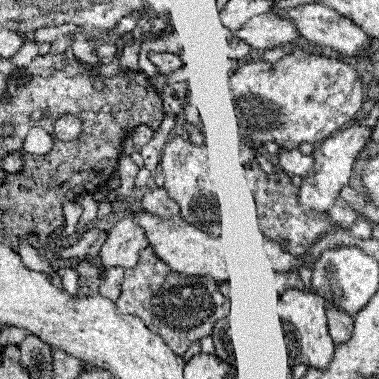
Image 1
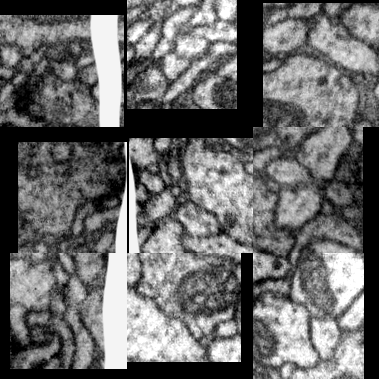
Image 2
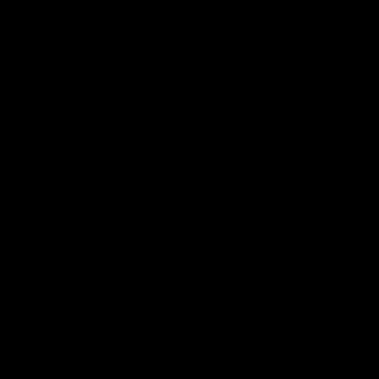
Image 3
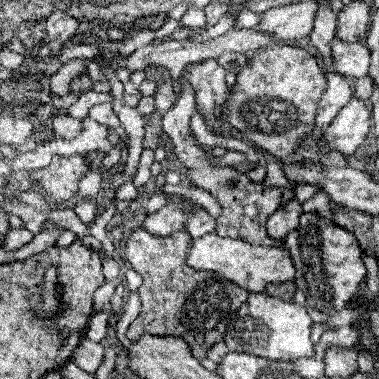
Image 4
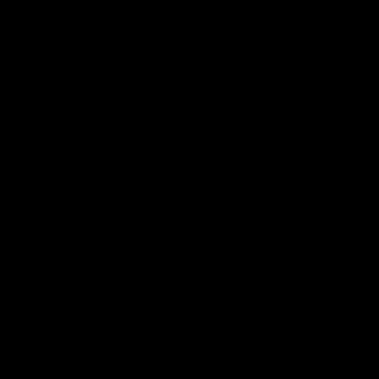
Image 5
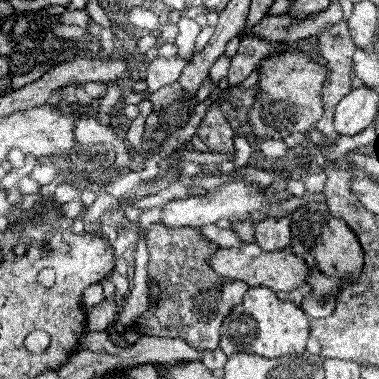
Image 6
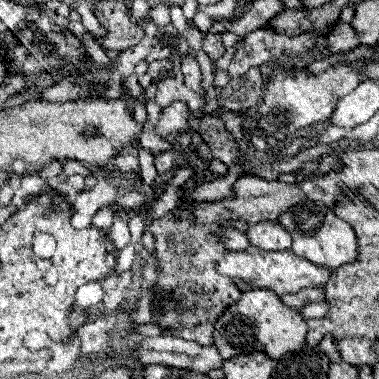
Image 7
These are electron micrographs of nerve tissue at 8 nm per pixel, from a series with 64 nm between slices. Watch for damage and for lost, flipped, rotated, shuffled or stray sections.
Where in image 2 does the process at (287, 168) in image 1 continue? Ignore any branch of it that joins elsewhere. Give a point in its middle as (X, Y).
(288, 171)

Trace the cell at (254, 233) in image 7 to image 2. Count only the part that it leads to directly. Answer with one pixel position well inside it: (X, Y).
(296, 206)

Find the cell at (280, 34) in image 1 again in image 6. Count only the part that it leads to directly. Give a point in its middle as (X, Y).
(311, 0)

